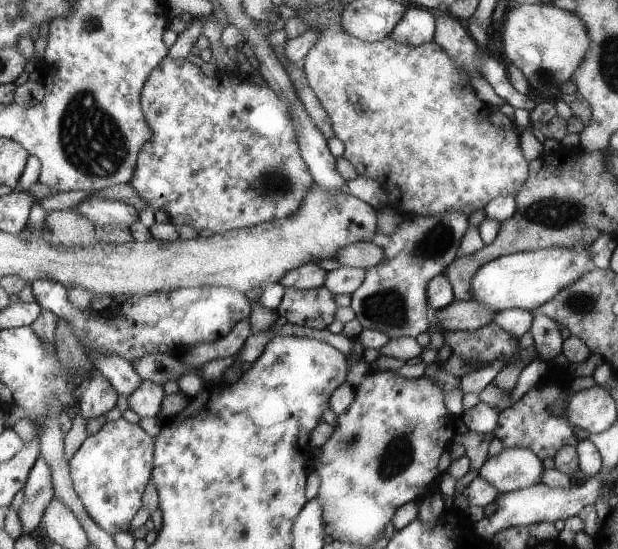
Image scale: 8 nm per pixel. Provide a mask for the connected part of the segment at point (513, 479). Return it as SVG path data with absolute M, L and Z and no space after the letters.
M506 447L495 456L486 458L478 468L477 476L492 484L498 493L504 493L542 483L543 471L541 461L533 451L521 447Z

